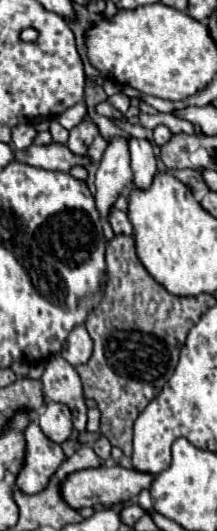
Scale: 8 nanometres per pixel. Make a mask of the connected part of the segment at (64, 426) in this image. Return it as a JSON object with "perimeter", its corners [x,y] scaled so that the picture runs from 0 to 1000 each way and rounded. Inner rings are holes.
{"perimeter":[[[226,755],[198,782],[180,782],[180,804],[235,831],[290,834],[327,823],[327,812],[336,812],[327,774],[281,759]]]}

